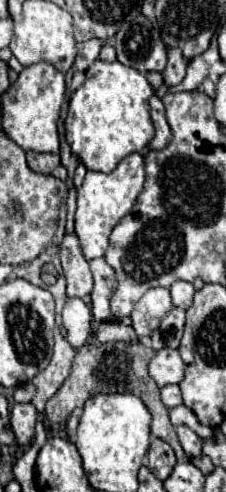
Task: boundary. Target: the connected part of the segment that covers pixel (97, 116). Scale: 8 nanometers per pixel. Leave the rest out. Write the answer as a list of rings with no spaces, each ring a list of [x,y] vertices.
[[[97,59],[87,71],[87,81],[73,93],[69,101],[69,111],[65,119],[67,127],[67,141],[71,145],[71,151],[81,159],[81,163],[91,169],[91,171],[103,171],[109,173],[113,171],[119,161],[135,151],[141,151],[151,139],[153,139],[153,123],[151,123],[151,113],[149,113],[149,97],[153,95],[153,87],[145,79],[143,73],[139,73],[133,67],[125,67],[119,61],[107,63]]]

